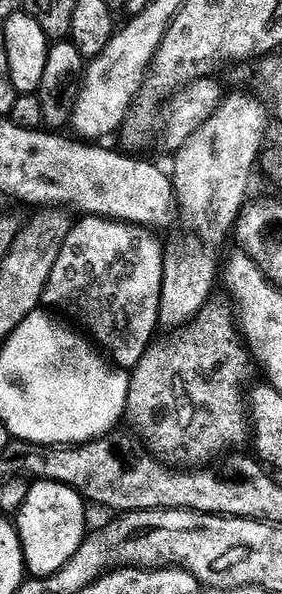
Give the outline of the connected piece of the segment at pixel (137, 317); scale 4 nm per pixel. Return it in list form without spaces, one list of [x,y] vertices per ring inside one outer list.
[[[86,215],[84,218],[78,220],[78,224],[76,221],[76,223],[70,227],[67,238],[63,242],[63,250],[59,250],[59,258],[55,258],[55,270],[51,270],[51,278],[47,282],[47,286],[41,295],[42,305],[44,305],[46,309],[52,310],[54,313],[62,312],[62,314],[57,313],[62,317],[70,316],[70,318],[74,320],[74,322],[72,321],[74,325],[82,324],[82,326],[86,328],[84,331],[108,353],[112,363],[116,365],[118,369],[132,370],[137,367],[137,364],[143,359],[145,353],[149,351],[151,345],[154,343],[153,335],[159,332],[160,292],[163,290],[164,260],[167,257],[166,253],[164,251],[161,252],[160,242],[151,237],[154,235],[148,234],[142,227],[133,227],[129,224],[117,223],[116,220],[101,219],[100,216]]]

